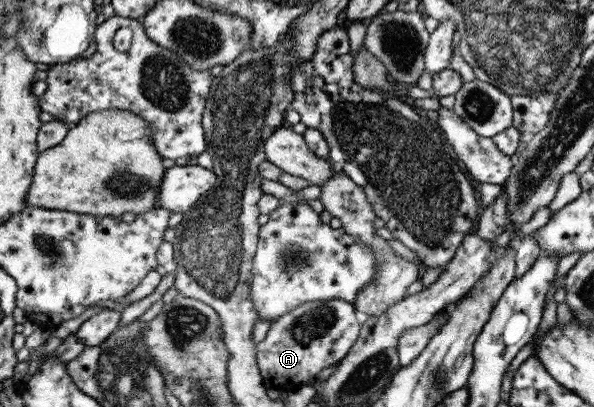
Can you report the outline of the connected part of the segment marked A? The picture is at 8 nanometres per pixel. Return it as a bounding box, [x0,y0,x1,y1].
[255,300,361,390]

